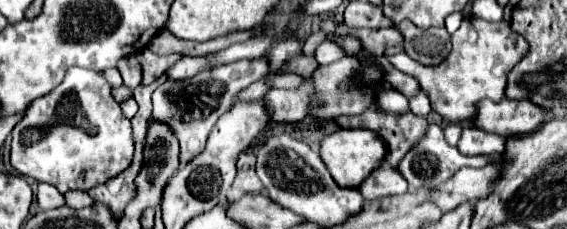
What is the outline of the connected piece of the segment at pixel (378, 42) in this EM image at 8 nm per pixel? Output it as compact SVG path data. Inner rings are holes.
M340 27L340 33L344 35L356 35L364 49L370 51L374 57L380 57L384 55L384 49L386 47L394 47L394 45L400 45L402 43L402 33L398 33L396 27L386 27L386 29L348 29L348 27Z

